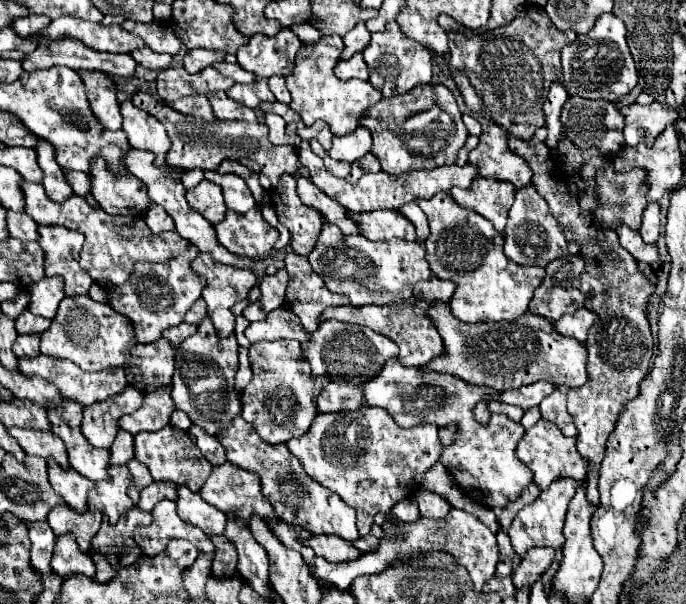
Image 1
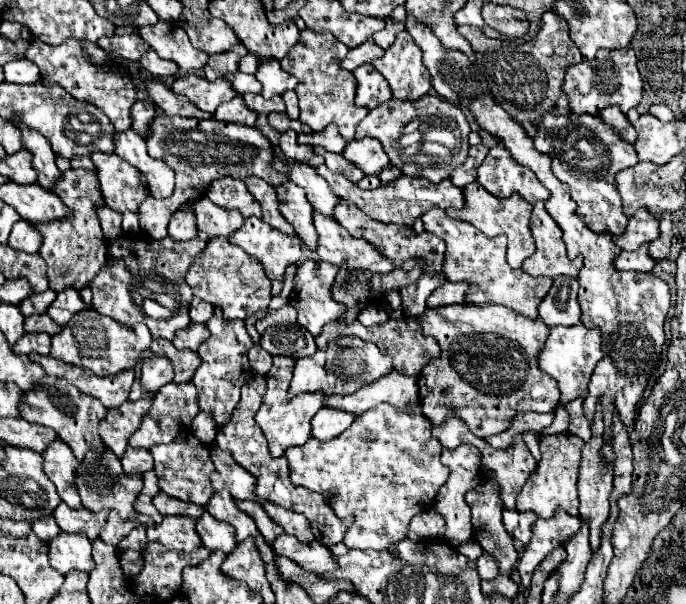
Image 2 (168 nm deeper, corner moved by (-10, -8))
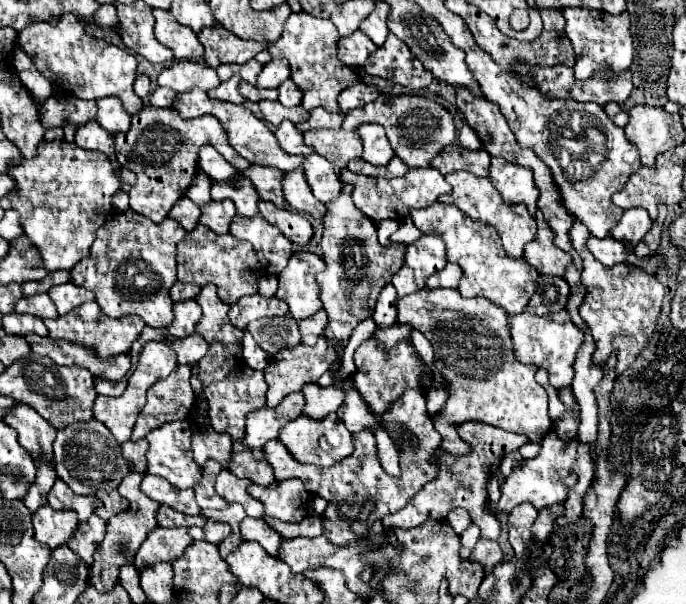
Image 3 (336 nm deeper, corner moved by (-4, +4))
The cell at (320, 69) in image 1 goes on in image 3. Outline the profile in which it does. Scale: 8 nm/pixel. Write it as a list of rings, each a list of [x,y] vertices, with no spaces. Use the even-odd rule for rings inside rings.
[[[304,10],[290,14],[290,18],[284,24],[284,32],[268,52],[272,58],[286,58],[292,68],[292,80],[302,92],[302,108],[304,110],[314,110],[314,108],[324,108],[328,112],[342,112],[338,106],[338,96],[344,88],[356,84],[360,80],[360,74],[354,66],[340,64],[336,58],[336,42],[340,34],[336,32],[336,26],[330,20],[316,18]]]

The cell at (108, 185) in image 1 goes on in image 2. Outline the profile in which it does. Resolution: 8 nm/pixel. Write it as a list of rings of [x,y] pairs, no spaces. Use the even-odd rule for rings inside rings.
[[[94,152],[92,162],[98,170],[106,206],[120,214],[126,210],[136,212],[140,202],[148,196],[138,180],[138,170],[116,154],[106,156],[102,152]]]

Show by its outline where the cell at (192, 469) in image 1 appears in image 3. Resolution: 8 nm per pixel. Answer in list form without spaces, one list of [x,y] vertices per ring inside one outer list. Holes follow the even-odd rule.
[[[178,420],[178,422],[164,424],[164,426],[156,428],[154,432],[150,432],[146,436],[146,440],[150,444],[150,450],[146,454],[146,458],[148,458],[148,472],[150,474],[166,478],[176,488],[192,488],[192,486],[196,486],[200,482],[202,468],[192,460],[192,448],[190,448],[192,426],[190,426],[188,420]]]

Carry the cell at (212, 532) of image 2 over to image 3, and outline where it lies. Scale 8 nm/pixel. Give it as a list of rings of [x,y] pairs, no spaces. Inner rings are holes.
[[[206,520],[204,528],[190,528],[188,530],[194,540],[208,540],[212,544],[218,544],[226,536],[232,534],[232,528],[226,522],[216,522],[216,520]]]

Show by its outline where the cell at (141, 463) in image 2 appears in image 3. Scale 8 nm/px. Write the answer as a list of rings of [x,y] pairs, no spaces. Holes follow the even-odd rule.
[[[146,438],[138,442],[128,440],[122,444],[122,456],[132,464],[134,472],[146,472],[146,452],[148,452]]]

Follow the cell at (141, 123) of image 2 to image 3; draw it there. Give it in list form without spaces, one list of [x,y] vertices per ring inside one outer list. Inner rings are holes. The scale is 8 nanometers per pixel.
[[[140,74],[140,76],[136,78],[136,82],[134,82],[134,92],[136,92],[140,98],[148,98],[148,94],[150,94],[150,80],[148,80],[148,76]]]

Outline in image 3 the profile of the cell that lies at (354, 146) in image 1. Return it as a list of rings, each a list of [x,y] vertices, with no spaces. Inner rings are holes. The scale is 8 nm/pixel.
[[[360,124],[356,128],[362,144],[364,144],[364,152],[362,158],[374,166],[384,166],[392,156],[392,148],[390,142],[384,134],[384,130],[380,128],[380,124]]]

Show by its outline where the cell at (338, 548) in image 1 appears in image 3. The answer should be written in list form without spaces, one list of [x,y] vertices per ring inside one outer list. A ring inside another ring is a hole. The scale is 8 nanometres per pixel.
[[[246,516],[242,520],[242,536],[244,540],[254,540],[258,542],[268,554],[280,558],[280,546],[282,542],[286,540],[280,532],[276,532],[268,522],[264,520],[256,520],[256,518],[250,518]]]

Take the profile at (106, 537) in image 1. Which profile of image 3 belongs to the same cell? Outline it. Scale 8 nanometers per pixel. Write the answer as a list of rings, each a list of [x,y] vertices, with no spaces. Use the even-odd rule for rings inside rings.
[[[96,492],[96,496],[102,500],[102,506],[96,508],[96,516],[100,516],[104,522],[108,522],[112,516],[128,510],[128,500],[124,500],[118,492]]]

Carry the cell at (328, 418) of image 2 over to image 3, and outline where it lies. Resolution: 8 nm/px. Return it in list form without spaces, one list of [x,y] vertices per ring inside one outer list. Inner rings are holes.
[[[300,414],[296,420],[290,420],[278,436],[286,448],[300,460],[302,464],[316,464],[316,466],[332,466],[336,460],[342,460],[352,452],[352,434],[338,418],[338,414],[328,414],[322,420],[314,420],[310,416]]]

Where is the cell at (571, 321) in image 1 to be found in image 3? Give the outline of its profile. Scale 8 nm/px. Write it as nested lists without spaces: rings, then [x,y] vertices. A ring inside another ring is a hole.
[[[566,310],[560,314],[556,312],[548,316],[532,316],[528,312],[522,312],[516,316],[510,316],[508,320],[512,328],[512,342],[516,348],[516,358],[522,364],[532,364],[532,366],[548,370],[550,386],[554,386],[556,390],[568,388],[574,378],[576,352],[584,342],[584,330],[572,322],[570,314]]]

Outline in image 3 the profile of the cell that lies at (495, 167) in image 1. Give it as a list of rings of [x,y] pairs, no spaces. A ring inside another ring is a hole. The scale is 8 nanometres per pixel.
[[[492,156],[488,180],[492,180],[492,186],[500,192],[504,202],[526,204],[528,212],[532,212],[532,216],[534,216],[538,188],[534,184],[532,172],[528,168]]]

